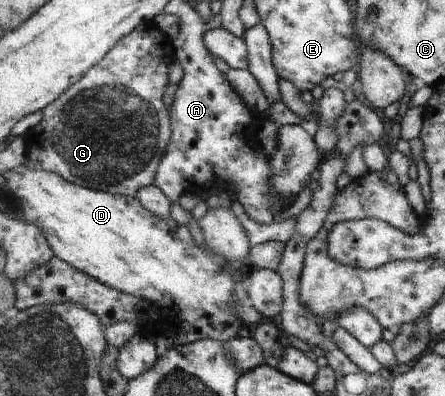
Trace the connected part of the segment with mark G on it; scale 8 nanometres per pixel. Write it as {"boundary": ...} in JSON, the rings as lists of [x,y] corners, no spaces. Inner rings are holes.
{"boundary":[[[145,22],[139,25],[137,29],[134,29],[129,35],[123,37],[121,41],[107,55],[105,59],[91,68],[91,73],[87,72],[87,77],[83,77],[81,81],[73,84],[59,101],[55,101],[53,105],[49,105],[45,111],[43,111],[43,121],[30,129],[25,135],[28,144],[28,158],[30,159],[30,166],[45,169],[48,172],[55,172],[56,174],[62,174],[63,179],[67,179],[71,183],[80,186],[94,187],[96,190],[101,190],[113,195],[131,196],[137,198],[139,191],[143,187],[153,185],[160,166],[162,165],[163,158],[168,152],[169,145],[172,141],[172,127],[171,117],[169,117],[169,111],[163,103],[163,95],[165,95],[165,87],[169,83],[169,71],[171,71],[171,65],[175,63],[176,53],[174,48],[174,40],[168,37],[163,31],[159,30],[159,27],[154,22]],[[135,77],[135,91],[128,86],[127,79]]]}

